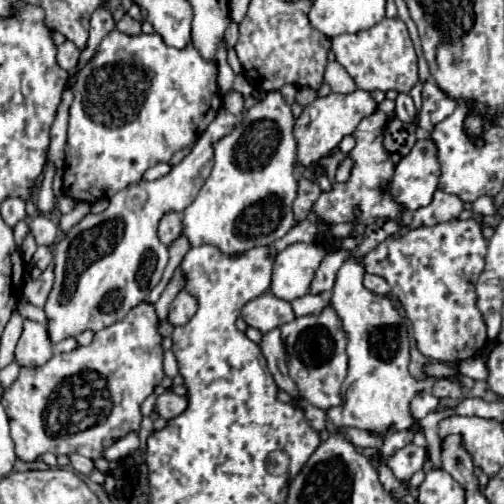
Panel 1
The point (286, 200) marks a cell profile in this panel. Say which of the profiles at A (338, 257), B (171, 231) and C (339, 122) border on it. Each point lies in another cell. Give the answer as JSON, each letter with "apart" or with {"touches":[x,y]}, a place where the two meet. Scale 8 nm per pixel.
{"A":"apart","B":{"touches":[181,223]},"C":{"touches":[294,141]}}

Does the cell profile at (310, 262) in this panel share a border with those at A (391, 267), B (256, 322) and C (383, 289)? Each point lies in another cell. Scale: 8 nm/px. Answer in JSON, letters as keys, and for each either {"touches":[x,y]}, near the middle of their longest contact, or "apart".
{"A":"apart","B":{"touches":[279,297]},"C":"apart"}

